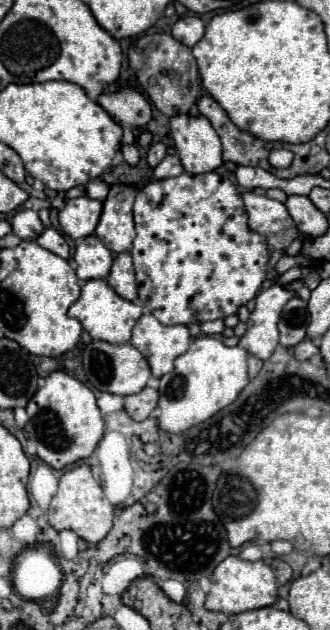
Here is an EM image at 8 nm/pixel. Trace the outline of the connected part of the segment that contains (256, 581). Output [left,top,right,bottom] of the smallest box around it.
[206,556,278,614]

